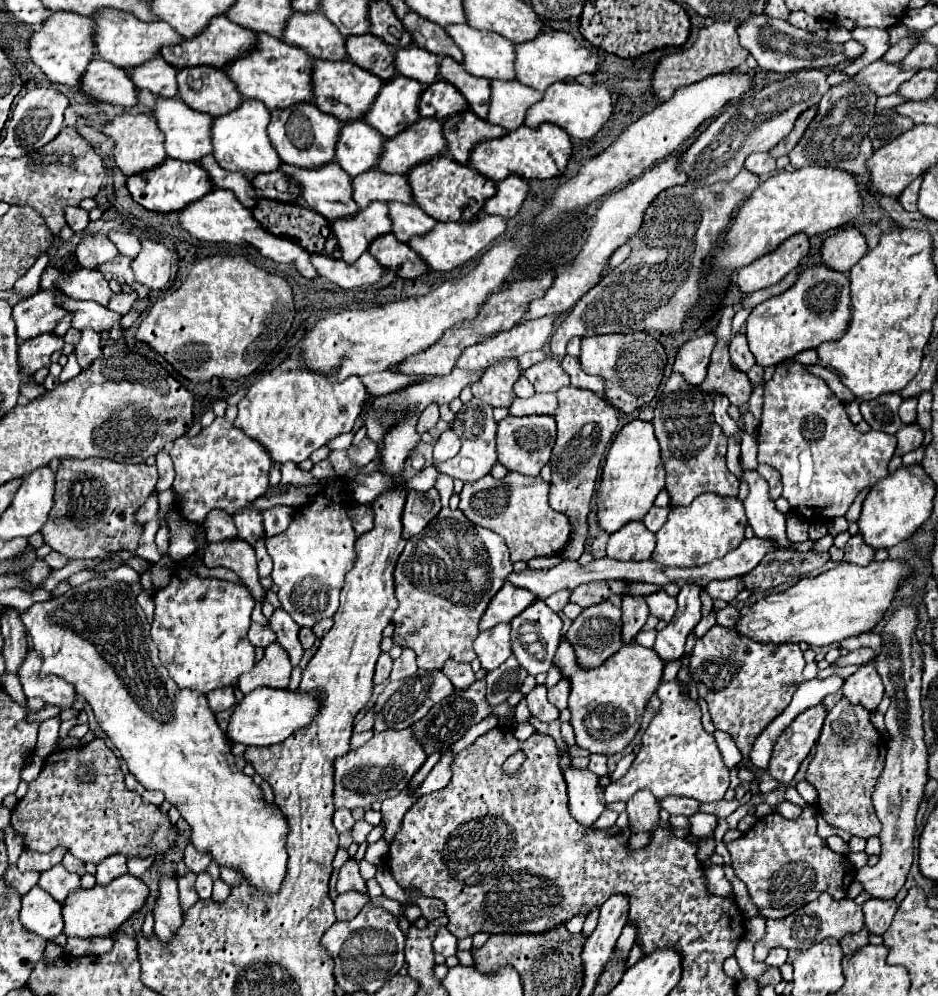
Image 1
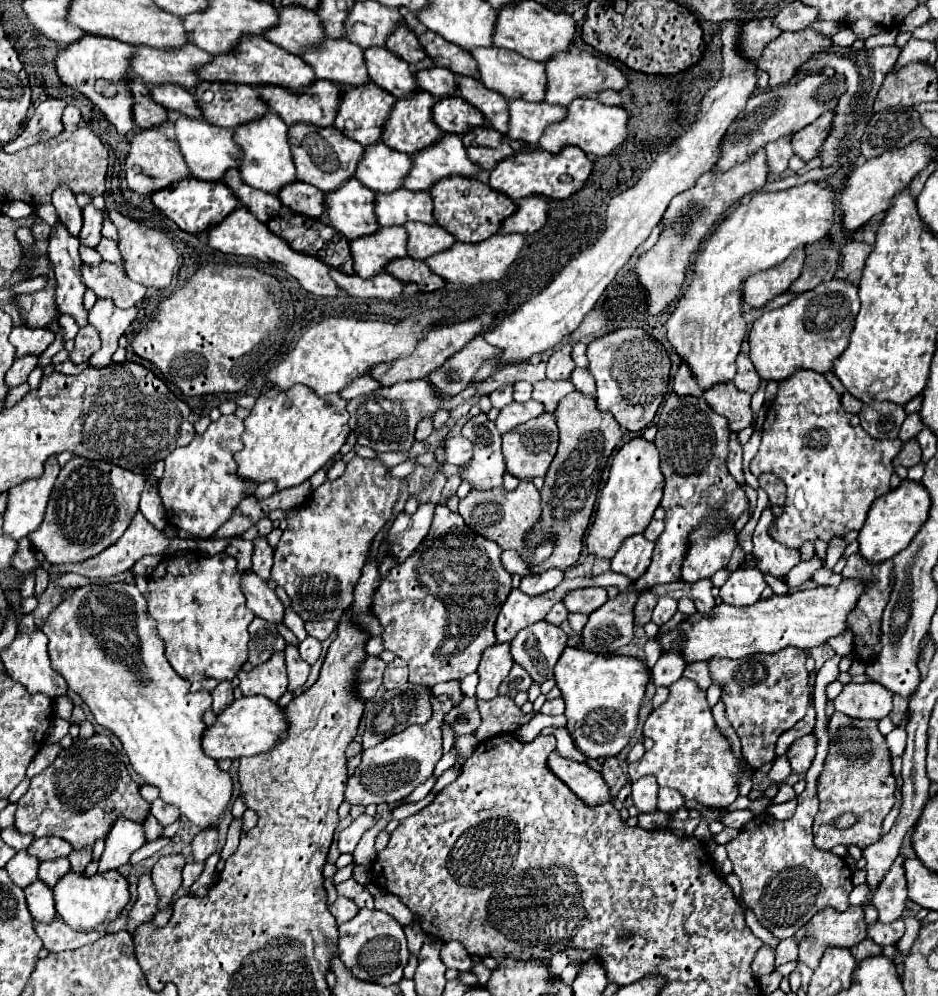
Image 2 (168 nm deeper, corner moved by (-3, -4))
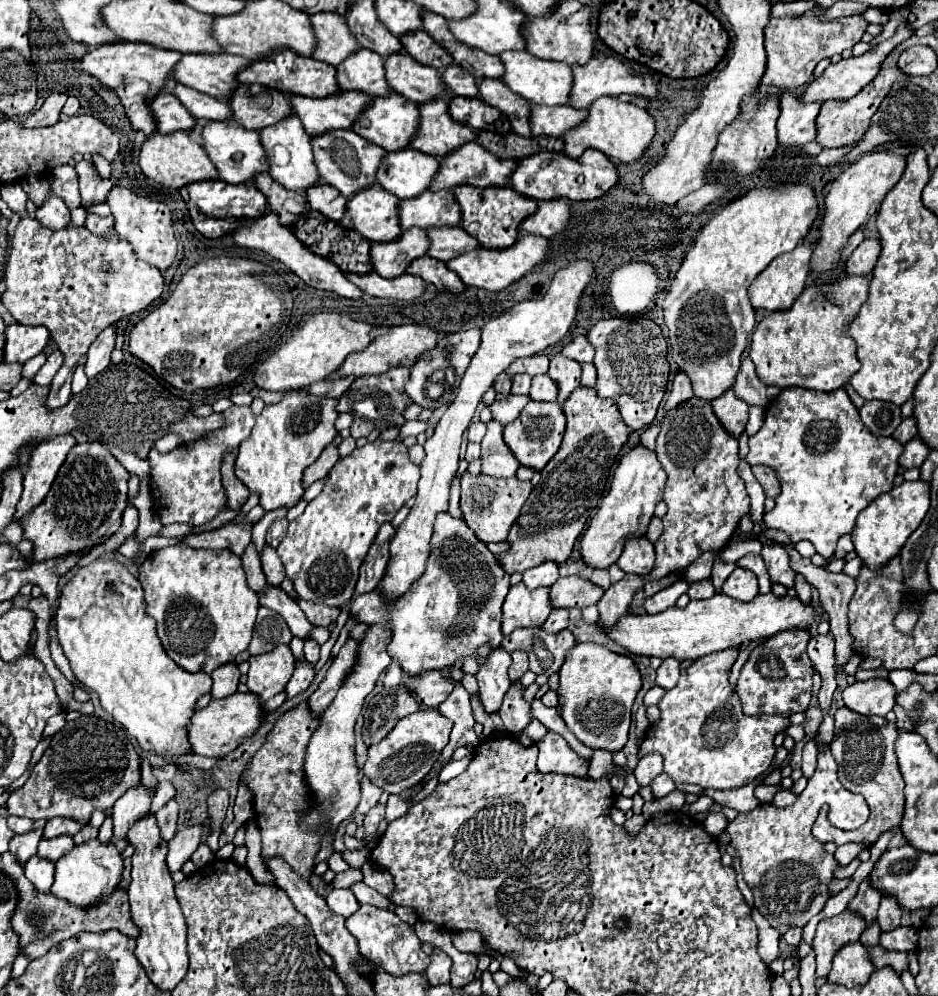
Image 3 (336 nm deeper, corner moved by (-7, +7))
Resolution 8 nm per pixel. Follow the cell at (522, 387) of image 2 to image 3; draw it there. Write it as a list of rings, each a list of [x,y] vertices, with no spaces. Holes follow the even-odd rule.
[[[521,373],[521,375],[515,375],[513,377],[513,393],[517,395],[527,395],[529,393],[529,387],[531,387],[531,375],[527,373]]]

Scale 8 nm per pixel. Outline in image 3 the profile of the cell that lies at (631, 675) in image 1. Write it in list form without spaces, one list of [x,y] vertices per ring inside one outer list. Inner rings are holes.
[[[577,643],[567,651],[559,675],[557,693],[563,699],[563,721],[569,731],[591,749],[623,749],[631,725],[631,707],[641,689],[641,673],[633,659],[613,653],[605,645]]]

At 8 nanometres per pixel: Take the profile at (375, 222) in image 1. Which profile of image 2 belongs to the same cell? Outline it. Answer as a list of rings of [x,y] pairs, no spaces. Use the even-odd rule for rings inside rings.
[[[403,226],[381,228],[371,236],[353,240],[351,254],[355,260],[355,272],[361,278],[379,276],[391,260],[407,256],[407,232]]]

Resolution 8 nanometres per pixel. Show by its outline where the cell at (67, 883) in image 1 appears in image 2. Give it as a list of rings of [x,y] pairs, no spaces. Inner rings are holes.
[[[55,858],[55,860],[51,860],[51,862],[41,862],[39,864],[39,878],[47,884],[47,886],[55,886],[57,884],[57,880],[65,874],[65,872],[69,872],[69,860],[67,858]]]

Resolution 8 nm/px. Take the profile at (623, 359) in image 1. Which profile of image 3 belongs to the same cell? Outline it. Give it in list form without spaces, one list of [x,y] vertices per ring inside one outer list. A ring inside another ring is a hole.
[[[613,317],[595,323],[587,339],[595,345],[593,365],[597,367],[597,395],[601,399],[615,399],[623,421],[631,429],[649,427],[665,395],[669,377],[667,343],[659,325],[645,317]]]

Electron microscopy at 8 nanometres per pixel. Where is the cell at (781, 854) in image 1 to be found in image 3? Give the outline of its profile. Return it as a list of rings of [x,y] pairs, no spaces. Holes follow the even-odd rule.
[[[823,743],[821,751],[819,751],[819,765],[815,769],[815,773],[809,777],[809,783],[805,787],[805,791],[801,793],[801,797],[791,805],[791,807],[773,807],[773,805],[759,805],[749,813],[739,813],[727,827],[727,833],[731,835],[731,845],[733,849],[739,853],[741,859],[741,871],[743,871],[743,879],[745,883],[753,889],[753,899],[755,899],[755,907],[759,907],[761,915],[769,921],[771,927],[775,927],[781,935],[787,933],[791,927],[805,927],[807,921],[821,913],[829,895],[829,881],[835,879],[835,869],[839,869],[841,865],[837,863],[837,859],[833,855],[829,855],[823,845],[811,835],[811,825],[817,819],[817,809],[821,809],[823,803],[829,801],[841,801],[841,799],[849,799],[847,789],[839,783],[837,779],[837,763],[831,755],[829,743]]]

